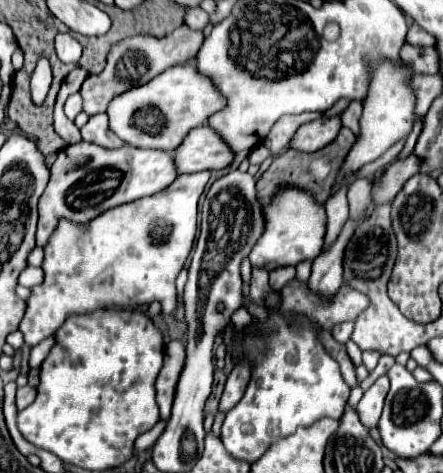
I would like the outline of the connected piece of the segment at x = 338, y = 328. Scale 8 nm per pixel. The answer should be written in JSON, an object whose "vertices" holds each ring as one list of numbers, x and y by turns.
{"vertices":[[338,322,338,324,334,324,334,326,332,326,330,334,334,336,334,340,336,340,336,342,344,344,344,342,348,342,348,340,350,340,352,328,354,328,354,324,352,324,352,322]]}

